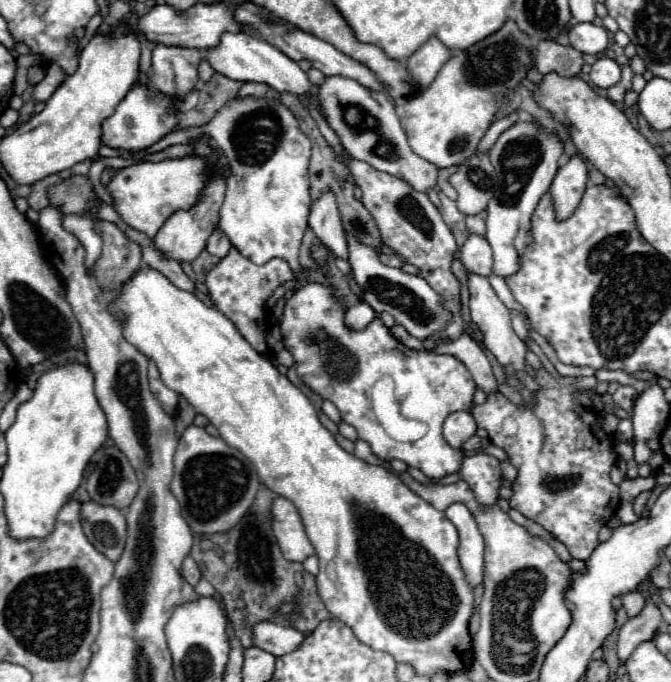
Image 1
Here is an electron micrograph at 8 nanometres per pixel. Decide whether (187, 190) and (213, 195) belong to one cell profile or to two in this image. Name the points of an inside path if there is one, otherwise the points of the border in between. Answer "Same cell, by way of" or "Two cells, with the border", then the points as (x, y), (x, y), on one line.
Two cells, with the border (165, 223), (176, 211), (189, 211), (196, 203), (202, 201), (207, 182), (215, 175), (215, 172), (218, 172), (218, 175), (221, 175), (226, 180)

